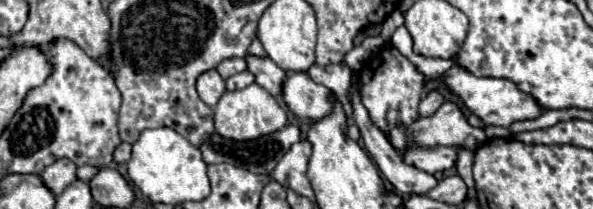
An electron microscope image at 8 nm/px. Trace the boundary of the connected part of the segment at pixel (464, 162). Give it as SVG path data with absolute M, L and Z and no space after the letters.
M461 150L455 164L458 175L462 177L463 181L466 183L469 189L475 187L472 172L473 158L474 152L468 150Z

